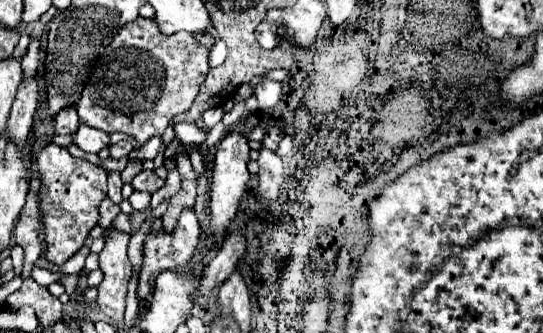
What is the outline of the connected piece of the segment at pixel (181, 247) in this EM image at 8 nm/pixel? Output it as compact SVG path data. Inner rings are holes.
M185 209L177 221L175 231L149 231L145 235L145 245L143 245L143 253L145 253L145 261L143 261L143 269L139 273L139 299L147 299L147 295L153 289L153 281L161 271L185 271L195 255L195 247L199 241L199 221L193 209Z

